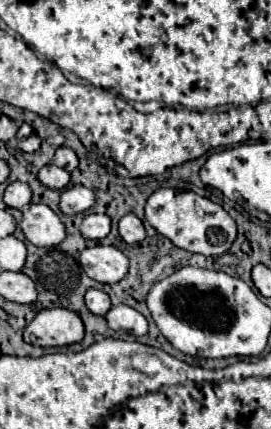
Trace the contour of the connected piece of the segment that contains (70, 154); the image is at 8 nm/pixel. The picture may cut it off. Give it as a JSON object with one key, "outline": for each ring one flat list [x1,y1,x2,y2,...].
{"outline":[[59,147,57,151,55,151,55,157,53,157,53,165,57,165,57,167,61,167,61,169,67,169,69,173,71,171,75,171,77,169,77,155,75,155,75,151,71,149,71,147]]}

